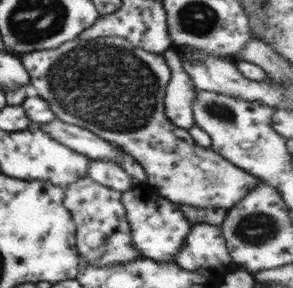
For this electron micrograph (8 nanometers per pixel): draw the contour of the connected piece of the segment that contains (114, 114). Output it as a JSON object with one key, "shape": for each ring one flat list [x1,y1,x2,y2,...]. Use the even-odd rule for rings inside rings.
{"shape":[[98,37,88,41,75,38,55,49,22,52,20,57,26,72,30,73,30,83,38,89,38,96,46,99,56,118,70,125,88,129,102,139,114,141,114,144,131,155,143,168,147,176,146,182,157,190,157,197,162,196,177,205,229,210,246,196,250,189,256,188,262,182,261,179,233,165,211,147,198,146,188,130,179,128,166,117,164,101,171,71,161,54,145,51,122,37]]}

